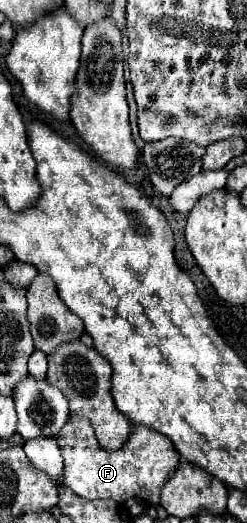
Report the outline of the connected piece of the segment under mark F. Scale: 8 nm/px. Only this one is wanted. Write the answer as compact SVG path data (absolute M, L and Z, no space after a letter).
M71 415L55 439L65 461L61 483L85 499L115 499L117 503L125 503L133 497L147 505L159 505L161 487L169 477L169 471L179 463L173 443L159 431L141 425L133 425L127 443L115 451L99 447L97 439L93 439L91 423L81 415Z

